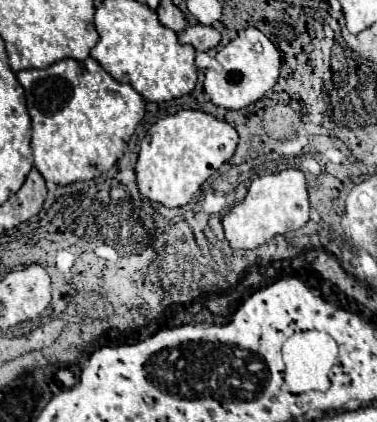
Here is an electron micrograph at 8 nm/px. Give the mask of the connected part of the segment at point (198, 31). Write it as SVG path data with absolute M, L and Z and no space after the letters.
M187 26L181 34L179 34L179 42L181 44L189 44L193 46L197 52L205 52L211 50L219 44L221 34L213 28L213 26Z

